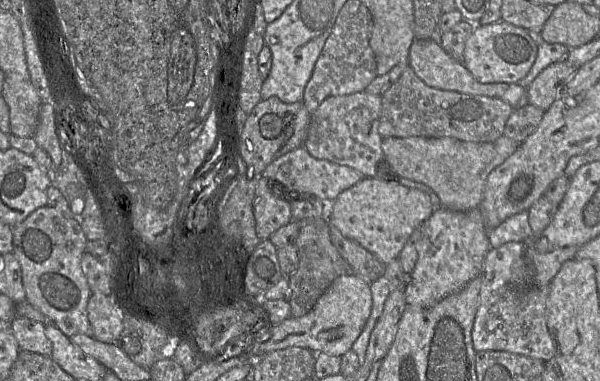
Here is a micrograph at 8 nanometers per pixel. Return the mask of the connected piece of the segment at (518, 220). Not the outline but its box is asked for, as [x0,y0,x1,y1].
[488,211,533,249]

